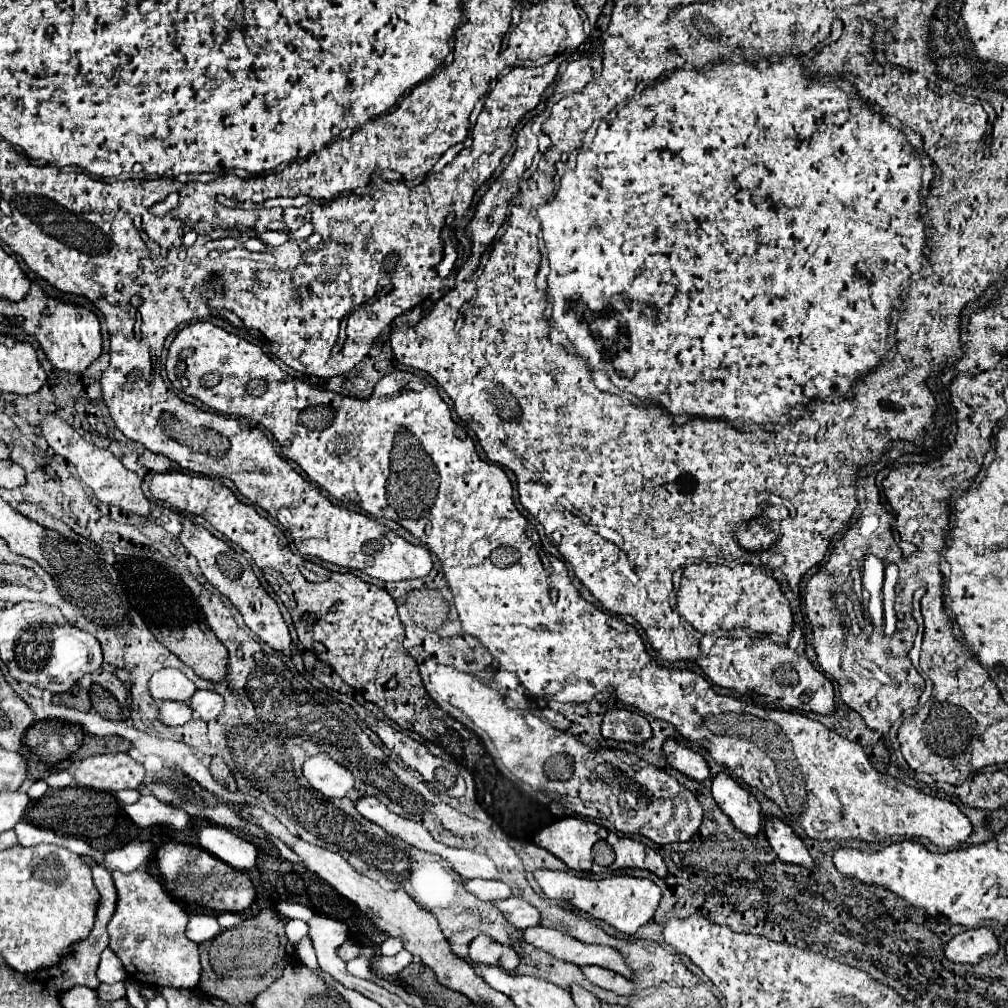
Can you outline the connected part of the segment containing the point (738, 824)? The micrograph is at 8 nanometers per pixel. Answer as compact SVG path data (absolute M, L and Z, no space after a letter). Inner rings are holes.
M717 774L713 778L713 798L739 832L757 836L761 828L761 810L755 796L743 790L731 776Z

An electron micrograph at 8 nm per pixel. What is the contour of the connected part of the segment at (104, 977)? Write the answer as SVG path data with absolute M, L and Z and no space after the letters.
M105 950L101 956L99 970L97 970L97 978L105 984L115 984L115 982L121 982L125 976L127 974L121 960L113 954L113 950Z

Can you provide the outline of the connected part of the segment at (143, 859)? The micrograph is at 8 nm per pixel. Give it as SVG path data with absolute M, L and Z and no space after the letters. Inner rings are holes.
M131 842L119 850L111 850L105 854L103 866L113 872L133 872L139 870L141 866L147 864L147 860L151 858L155 846L151 842Z

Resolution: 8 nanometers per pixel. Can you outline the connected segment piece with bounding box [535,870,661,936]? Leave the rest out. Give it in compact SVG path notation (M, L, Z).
M537 870L535 880L541 890L551 900L561 900L573 904L577 910L607 922L611 928L633 936L641 926L645 926L657 912L661 900L661 888L655 886L647 878L631 878L631 876L613 876L603 880L581 878L571 872L553 872L553 870Z

